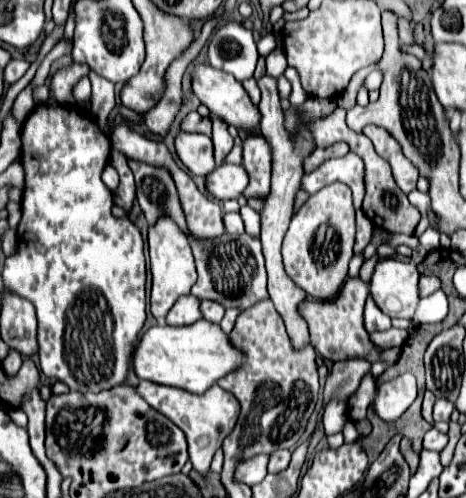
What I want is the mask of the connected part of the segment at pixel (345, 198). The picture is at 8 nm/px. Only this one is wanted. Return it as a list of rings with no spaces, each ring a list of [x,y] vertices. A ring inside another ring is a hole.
[[[334,182],[318,194],[312,194],[304,206],[296,212],[284,238],[282,258],[286,274],[298,284],[308,296],[316,300],[330,300],[338,294],[340,286],[348,278],[348,262],[352,258],[356,222],[352,192],[342,182]]]

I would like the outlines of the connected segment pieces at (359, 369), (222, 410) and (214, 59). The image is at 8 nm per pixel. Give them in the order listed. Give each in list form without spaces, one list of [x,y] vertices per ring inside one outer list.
[[[360,358],[334,362],[324,386],[324,404],[328,404],[332,398],[348,400],[356,392],[362,376],[368,370],[370,370],[370,362]]]
[[[142,380],[136,386],[136,392],[152,408],[156,408],[166,418],[170,418],[186,434],[190,462],[192,462],[192,466],[198,474],[206,476],[208,470],[210,470],[210,462],[212,462],[214,452],[222,446],[224,436],[234,428],[234,424],[238,420],[238,412],[240,412],[238,400],[234,400],[234,396],[230,392],[222,390],[218,384],[214,384],[204,394],[198,396],[198,394],[192,394],[192,392],[186,392],[186,390],[178,390],[178,388],[172,388],[172,386],[158,386],[154,382]]]
[[[226,20],[210,38],[208,58],[210,66],[232,74],[238,82],[250,78],[258,60],[252,32],[246,30],[242,22]]]

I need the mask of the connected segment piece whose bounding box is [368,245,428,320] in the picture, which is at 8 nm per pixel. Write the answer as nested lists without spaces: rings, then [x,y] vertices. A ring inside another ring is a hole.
[[[419,245],[416,251],[413,251],[411,260],[409,262],[402,262],[396,258],[384,258],[376,264],[374,274],[370,278],[370,296],[376,302],[376,306],[390,318],[412,318],[412,314],[416,312],[416,304],[420,300],[418,296],[418,272],[417,265],[422,262],[427,256],[428,252]]]

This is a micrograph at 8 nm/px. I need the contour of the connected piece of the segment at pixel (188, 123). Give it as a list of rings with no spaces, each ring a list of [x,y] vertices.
[[[190,112],[182,122],[180,122],[182,132],[198,132],[210,136],[210,118],[200,116],[198,112]]]

